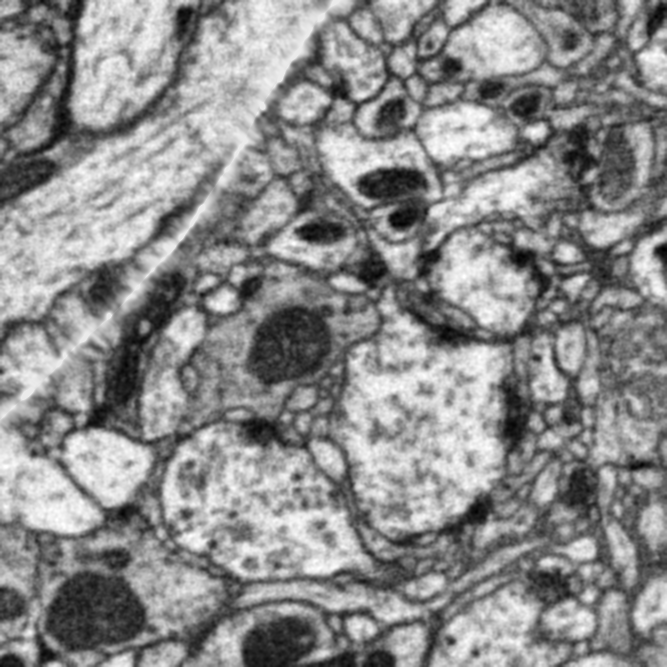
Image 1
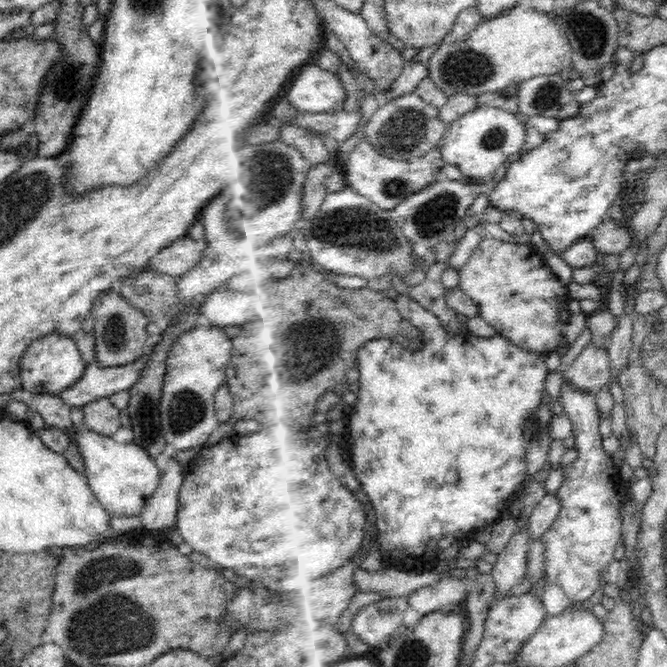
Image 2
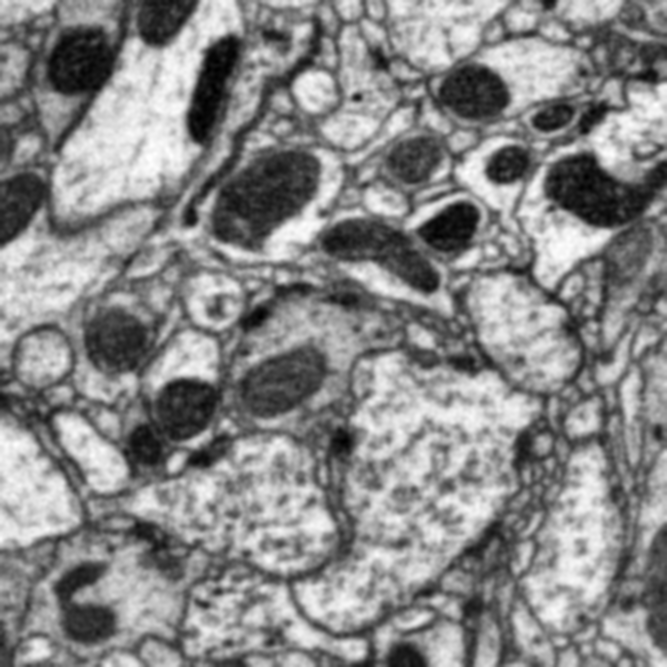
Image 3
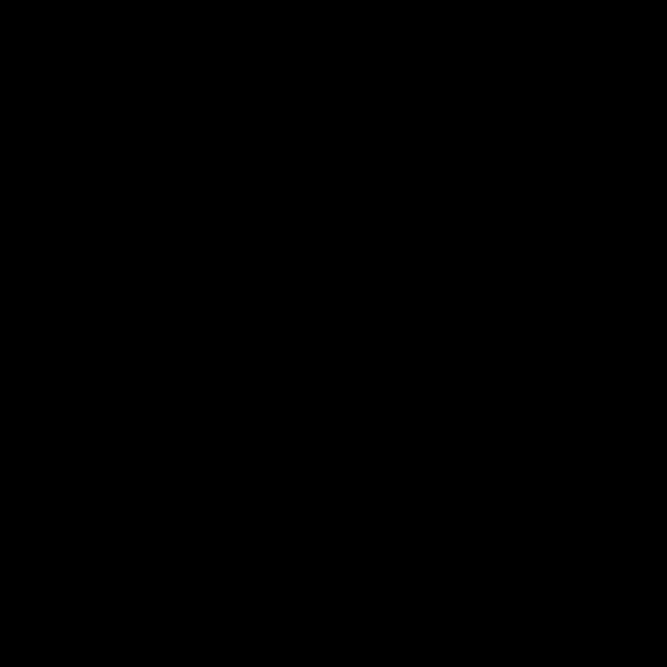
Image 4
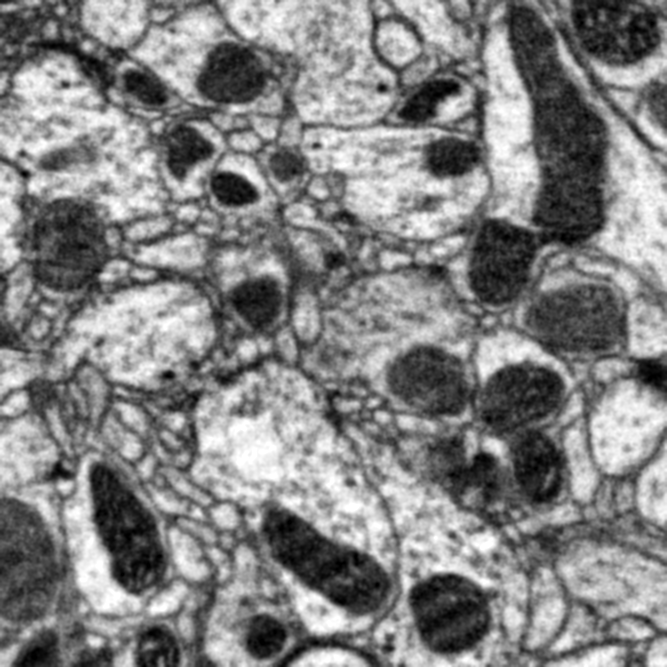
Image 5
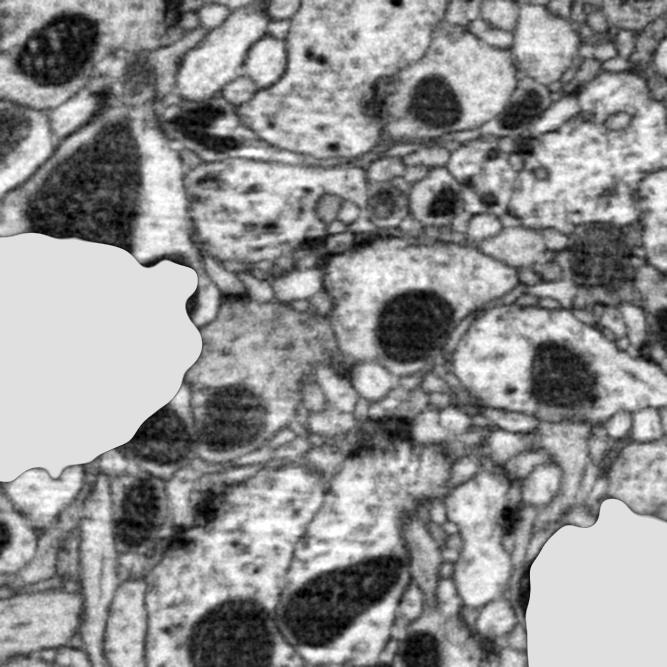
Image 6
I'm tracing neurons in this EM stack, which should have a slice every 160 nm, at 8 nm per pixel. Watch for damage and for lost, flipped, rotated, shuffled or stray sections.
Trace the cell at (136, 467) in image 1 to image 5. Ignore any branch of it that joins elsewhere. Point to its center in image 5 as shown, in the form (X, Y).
(626, 424)

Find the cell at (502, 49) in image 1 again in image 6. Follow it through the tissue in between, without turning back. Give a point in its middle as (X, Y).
(461, 83)

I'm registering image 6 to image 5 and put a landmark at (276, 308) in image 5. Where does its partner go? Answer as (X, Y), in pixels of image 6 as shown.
(399, 329)

